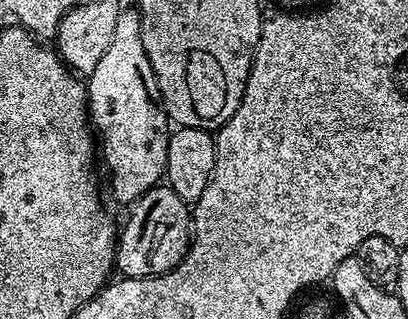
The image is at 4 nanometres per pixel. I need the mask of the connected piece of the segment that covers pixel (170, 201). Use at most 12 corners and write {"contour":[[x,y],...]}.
{"contour":[[160,183],[130,206],[115,269],[159,277],[183,262],[193,213]]}

